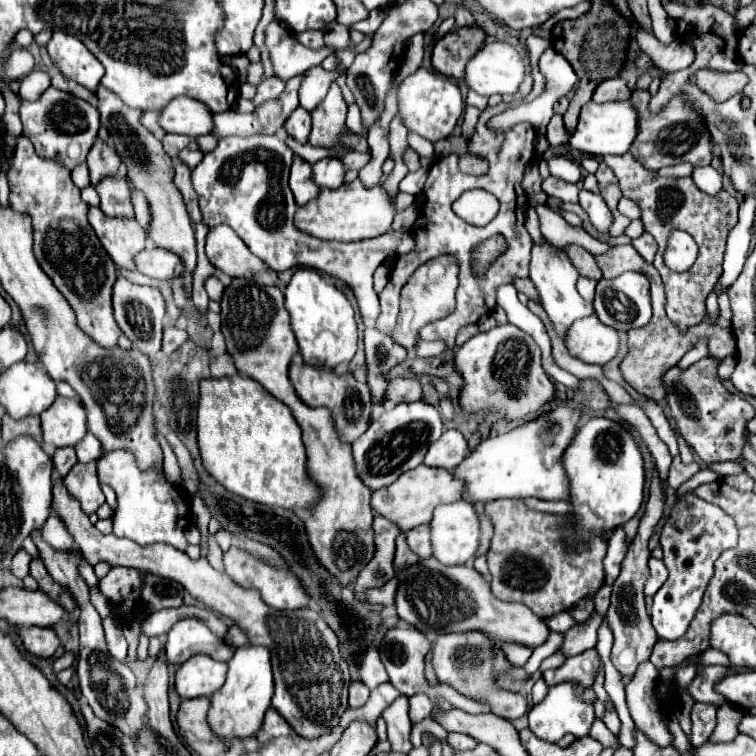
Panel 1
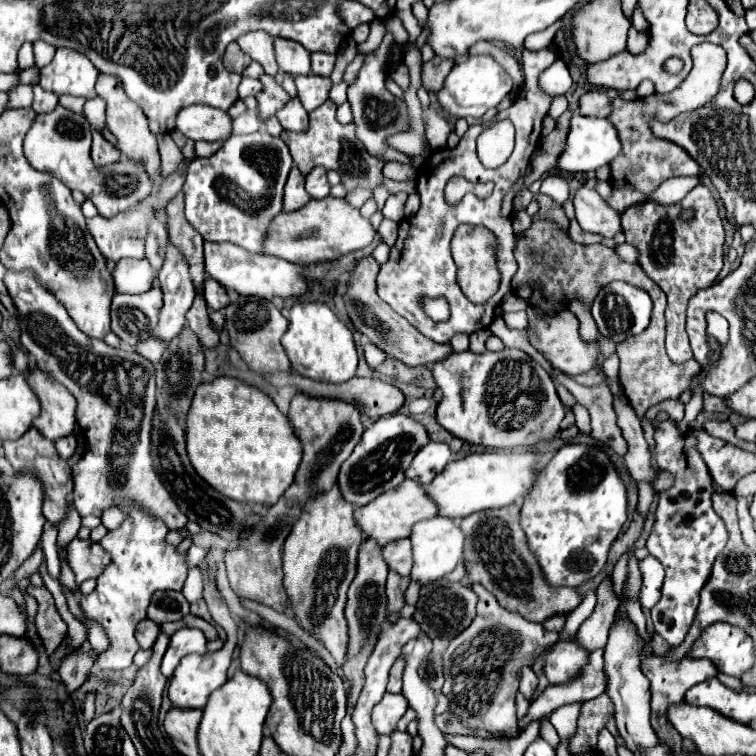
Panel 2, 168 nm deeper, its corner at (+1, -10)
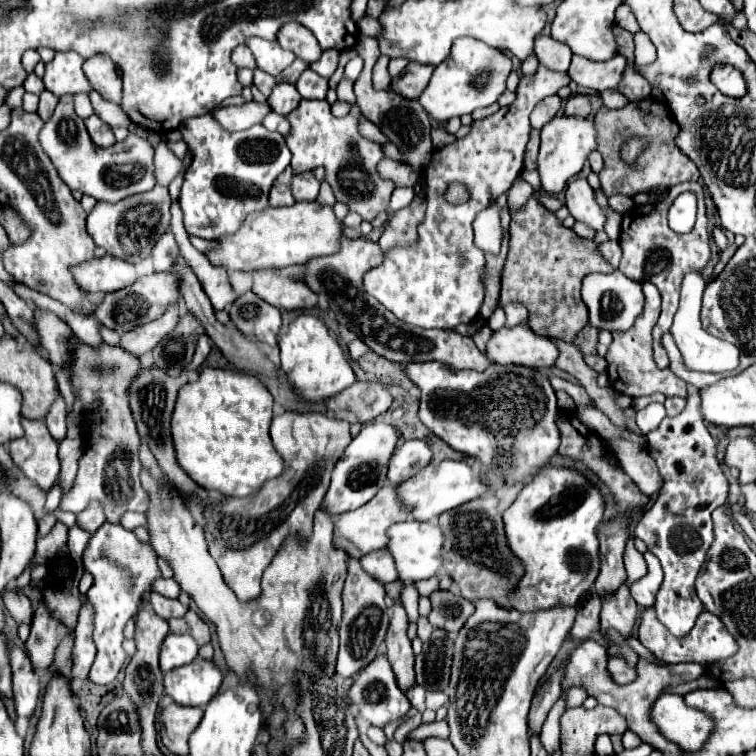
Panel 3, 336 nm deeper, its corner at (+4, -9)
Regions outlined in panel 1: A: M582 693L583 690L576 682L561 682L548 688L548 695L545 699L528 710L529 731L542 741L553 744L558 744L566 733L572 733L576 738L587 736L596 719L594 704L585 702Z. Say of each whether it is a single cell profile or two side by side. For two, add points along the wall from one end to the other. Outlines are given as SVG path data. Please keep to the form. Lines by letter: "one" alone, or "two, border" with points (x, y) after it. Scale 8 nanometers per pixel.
A: one

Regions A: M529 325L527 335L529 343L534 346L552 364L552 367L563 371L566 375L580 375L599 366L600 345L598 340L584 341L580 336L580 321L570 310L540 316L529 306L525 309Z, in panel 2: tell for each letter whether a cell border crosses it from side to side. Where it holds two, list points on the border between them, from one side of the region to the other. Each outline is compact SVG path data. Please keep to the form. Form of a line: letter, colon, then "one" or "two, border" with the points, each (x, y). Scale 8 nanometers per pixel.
A: one

